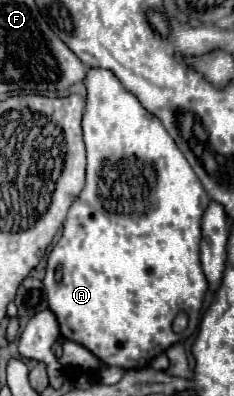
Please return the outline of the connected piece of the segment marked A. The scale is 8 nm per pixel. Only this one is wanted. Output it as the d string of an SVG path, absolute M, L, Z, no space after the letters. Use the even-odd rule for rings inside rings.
M88 68L84 82L86 82L86 90L88 90L84 118L82 118L84 142L86 142L86 152L88 152L86 186L80 192L78 200L74 200L74 204L70 206L70 212L64 222L62 238L58 240L58 244L54 246L54 250L48 256L44 286L46 286L50 310L56 314L58 324L60 324L60 334L64 338L86 346L106 366L118 366L124 370L142 370L142 368L148 368L148 364L156 356L166 352L172 344L192 336L200 324L200 310L202 310L202 302L204 302L204 296L208 290L206 276L202 272L202 262L200 262L200 214L204 214L204 206L208 206L210 198L208 198L206 190L202 188L194 170L188 166L188 160L184 158L184 154L180 154L172 136L164 130L164 124L154 114L148 114L148 110L144 110L144 106L140 106L140 100L134 94L128 94L128 90L124 90L124 86L120 86L120 80L116 78L116 74L112 74L112 70ZM56 270L60 270L62 282L56 282L56 278L54 278ZM180 310L190 314L190 324L184 334L172 334L172 320L176 318L176 314Z

